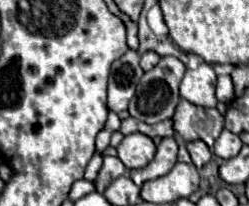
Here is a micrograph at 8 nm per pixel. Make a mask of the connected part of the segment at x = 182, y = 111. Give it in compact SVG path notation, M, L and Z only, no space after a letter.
M185 99L175 109L175 131L185 139L201 139L209 147L215 143L219 133L223 131L223 115L217 109L197 107Z

